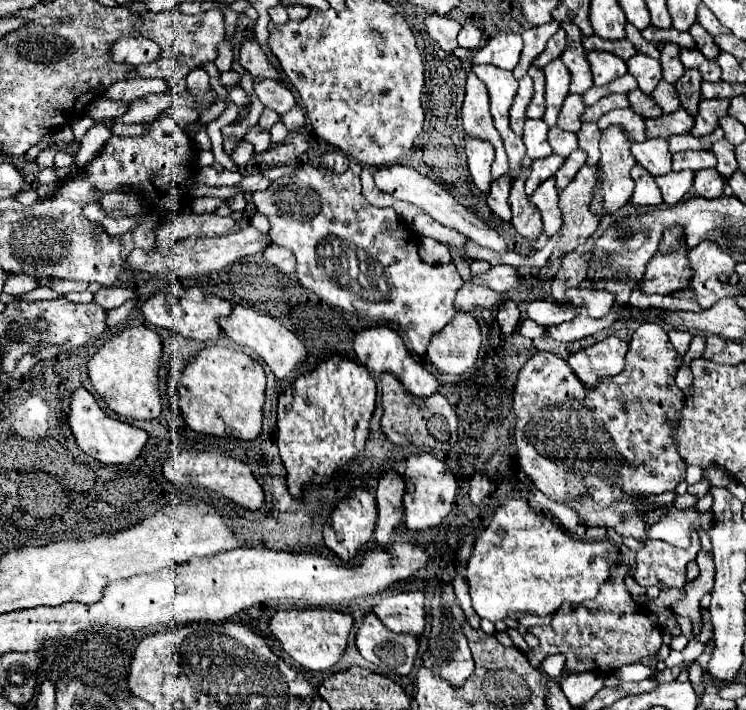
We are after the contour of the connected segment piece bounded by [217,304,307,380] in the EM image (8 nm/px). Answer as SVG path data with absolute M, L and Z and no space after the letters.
M235 304L233 310L231 310L231 314L219 318L217 322L219 322L219 326L221 326L221 330L225 332L227 338L231 338L233 342L237 342L241 346L249 346L257 356L261 356L263 362L271 368L271 372L279 380L287 380L289 378L289 372L295 370L295 368L299 368L301 362L307 356L301 340L291 330L287 330L277 318L271 318L267 314L261 314L261 312L253 310L253 308Z

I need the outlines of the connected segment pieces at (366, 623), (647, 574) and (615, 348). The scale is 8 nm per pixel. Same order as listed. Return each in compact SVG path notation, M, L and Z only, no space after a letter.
M373 612L365 614L355 636L355 646L367 662L389 678L409 674L419 650L415 636L389 632Z
M693 536L693 544L687 550L671 548L661 540L645 540L643 548L637 550L637 566L633 578L643 586L663 584L667 588L683 588L685 586L685 566L689 560L695 560L701 550L699 536Z
M609 336L589 348L579 350L573 354L567 362L575 376L583 382L587 390L595 388L603 378L615 376L623 370L625 366L625 352L627 352L627 342Z

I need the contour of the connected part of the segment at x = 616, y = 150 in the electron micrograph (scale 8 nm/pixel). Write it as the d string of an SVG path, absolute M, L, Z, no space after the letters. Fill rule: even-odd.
M607 128L603 130L601 136L601 160L599 160L599 170L597 170L597 188L593 190L593 200L591 200L591 212L597 216L605 216L611 212L617 212L629 202L629 196L633 194L633 178L631 178L631 168L635 166L635 160L629 152L631 142L629 138L621 132L621 128Z

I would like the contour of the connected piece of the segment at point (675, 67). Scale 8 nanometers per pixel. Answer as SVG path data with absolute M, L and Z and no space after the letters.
M661 42L657 48L659 48L659 52L661 52L659 62L661 62L661 66L663 66L663 78L665 78L667 82L675 84L675 82L681 78L681 74L685 72L685 68L683 68L679 56L677 56L679 46L677 46L677 44L671 44L671 42Z

